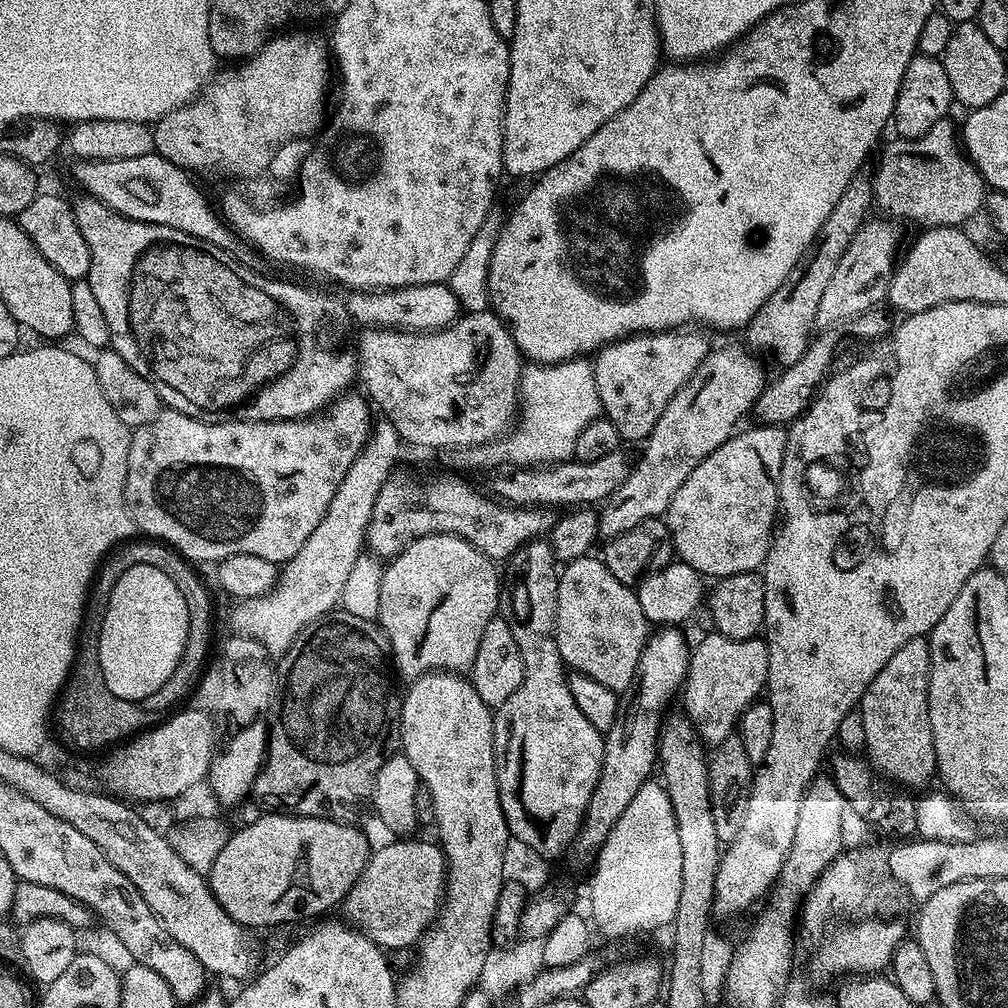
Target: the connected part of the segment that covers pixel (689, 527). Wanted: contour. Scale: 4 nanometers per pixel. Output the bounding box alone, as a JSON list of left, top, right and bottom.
[666,426,788,578]

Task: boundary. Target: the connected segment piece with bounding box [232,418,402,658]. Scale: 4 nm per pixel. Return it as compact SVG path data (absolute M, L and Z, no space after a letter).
M387 418L377 419L364 449L354 458L350 470L346 470L346 478L342 478L338 490L334 490L322 522L314 526L314 534L306 538L302 550L279 569L275 586L265 596L241 600L235 605L232 624L239 635L249 636L264 645L273 657L280 658L306 625L329 615L340 604L346 578L350 578L354 562L365 551L374 502L378 502L382 486L397 471L400 448L398 430L394 430Z

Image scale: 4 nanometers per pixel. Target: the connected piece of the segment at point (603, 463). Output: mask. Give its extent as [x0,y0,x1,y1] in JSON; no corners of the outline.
[491,450,633,508]

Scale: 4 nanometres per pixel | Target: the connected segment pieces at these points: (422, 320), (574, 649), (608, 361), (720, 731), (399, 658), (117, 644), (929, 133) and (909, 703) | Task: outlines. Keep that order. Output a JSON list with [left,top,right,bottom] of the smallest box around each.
[[347,283,461,332],[556,555,650,694],[592,326,710,441],[682,630,768,746],[378,534,500,678],[100,564,188,702],[872,121,984,230],[858,636,937,790]]

